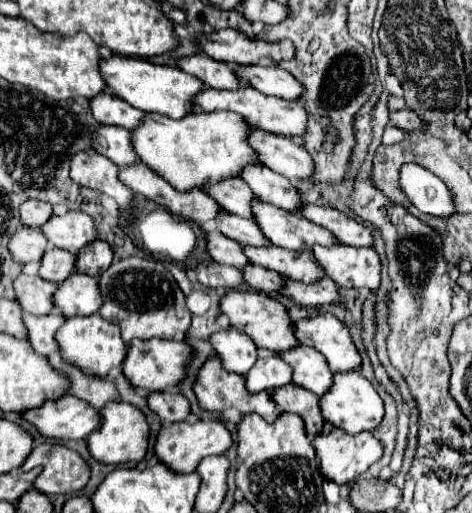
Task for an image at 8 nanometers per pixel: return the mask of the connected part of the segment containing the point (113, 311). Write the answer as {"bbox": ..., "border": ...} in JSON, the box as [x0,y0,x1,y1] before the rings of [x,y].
{"bbox":[99,256,191,342],"border":[[[137,256],[117,260],[101,274],[99,288],[103,294],[103,306],[99,314],[109,322],[119,324],[125,342],[135,338],[173,340],[181,338],[189,330],[191,312],[185,306],[185,294],[159,260],[145,260]]]}

